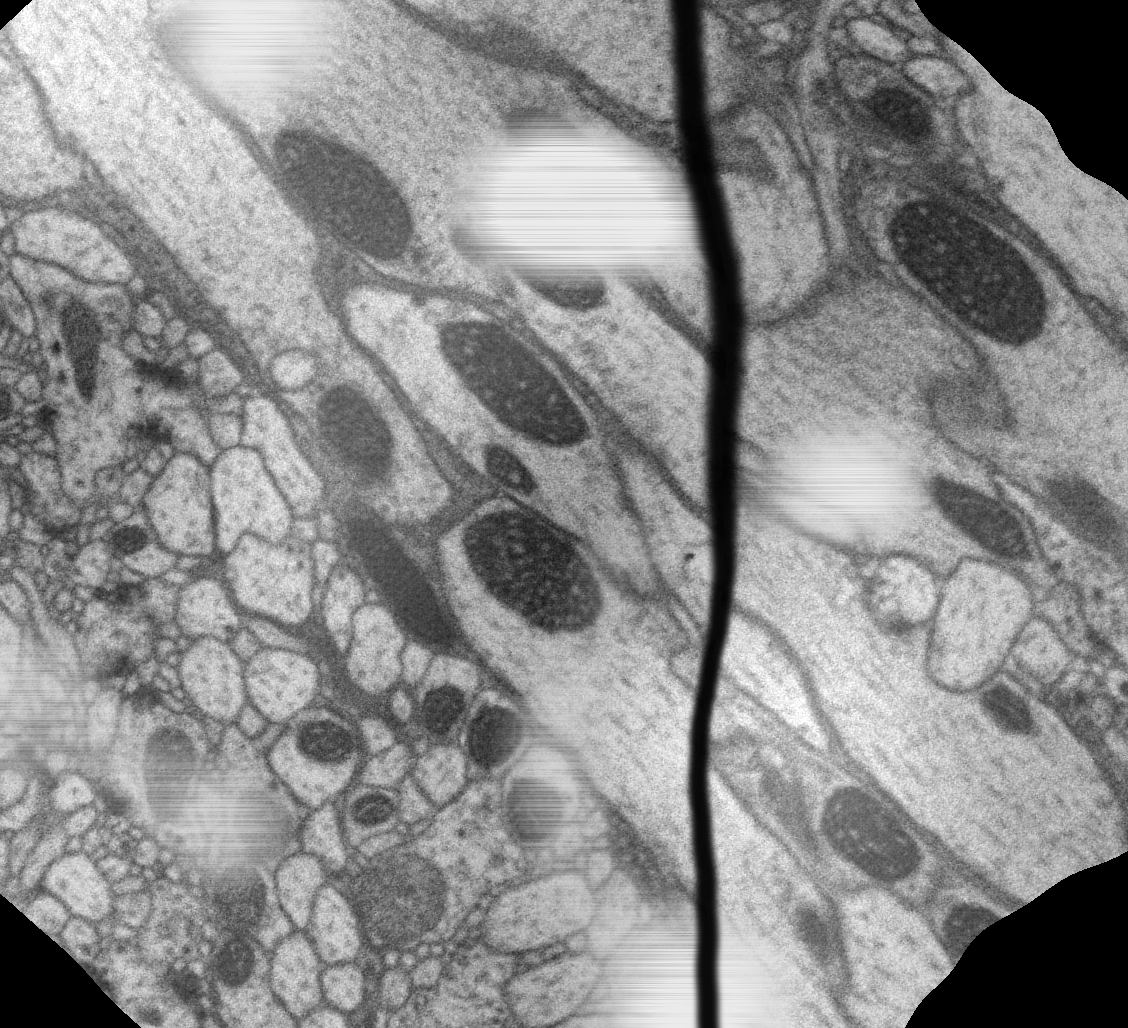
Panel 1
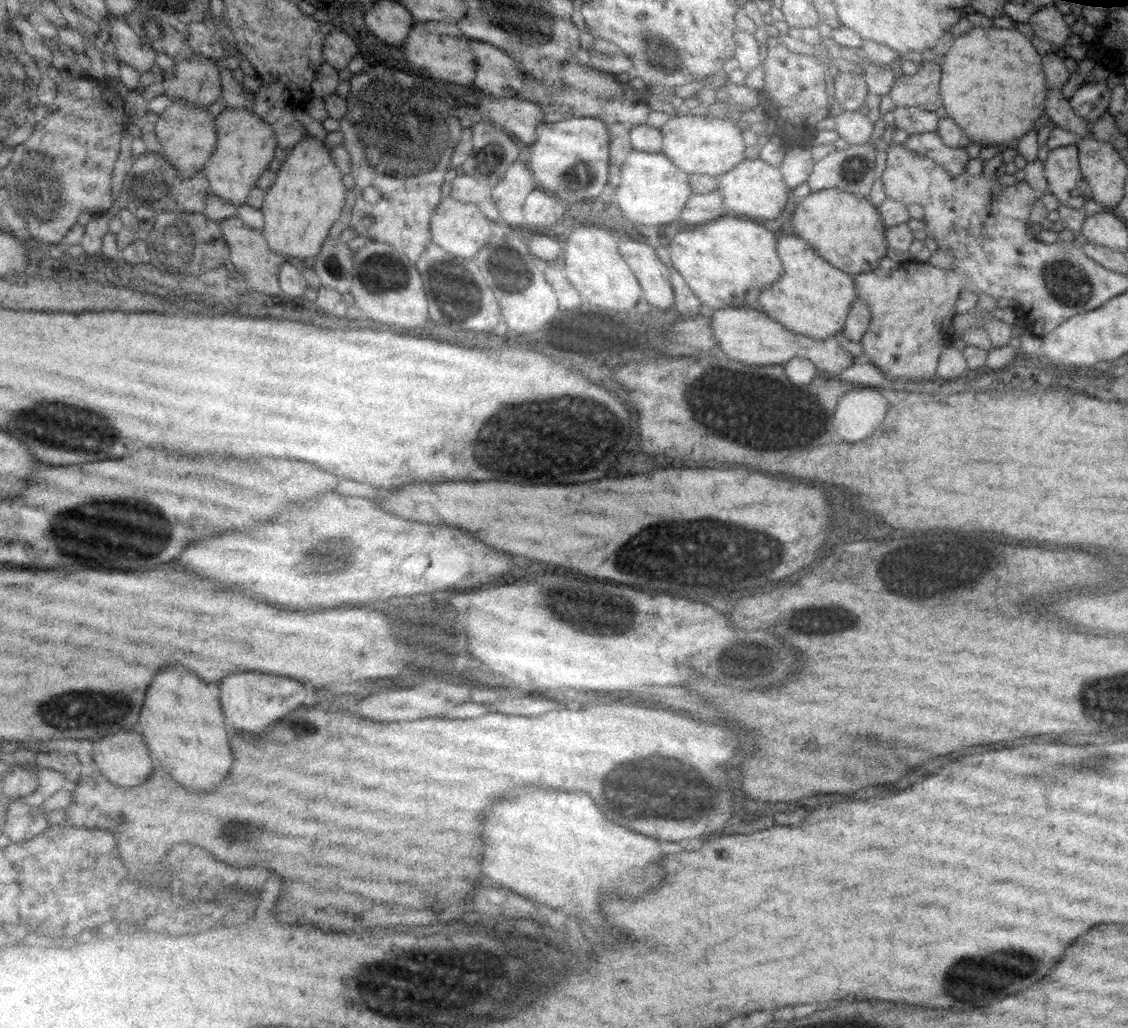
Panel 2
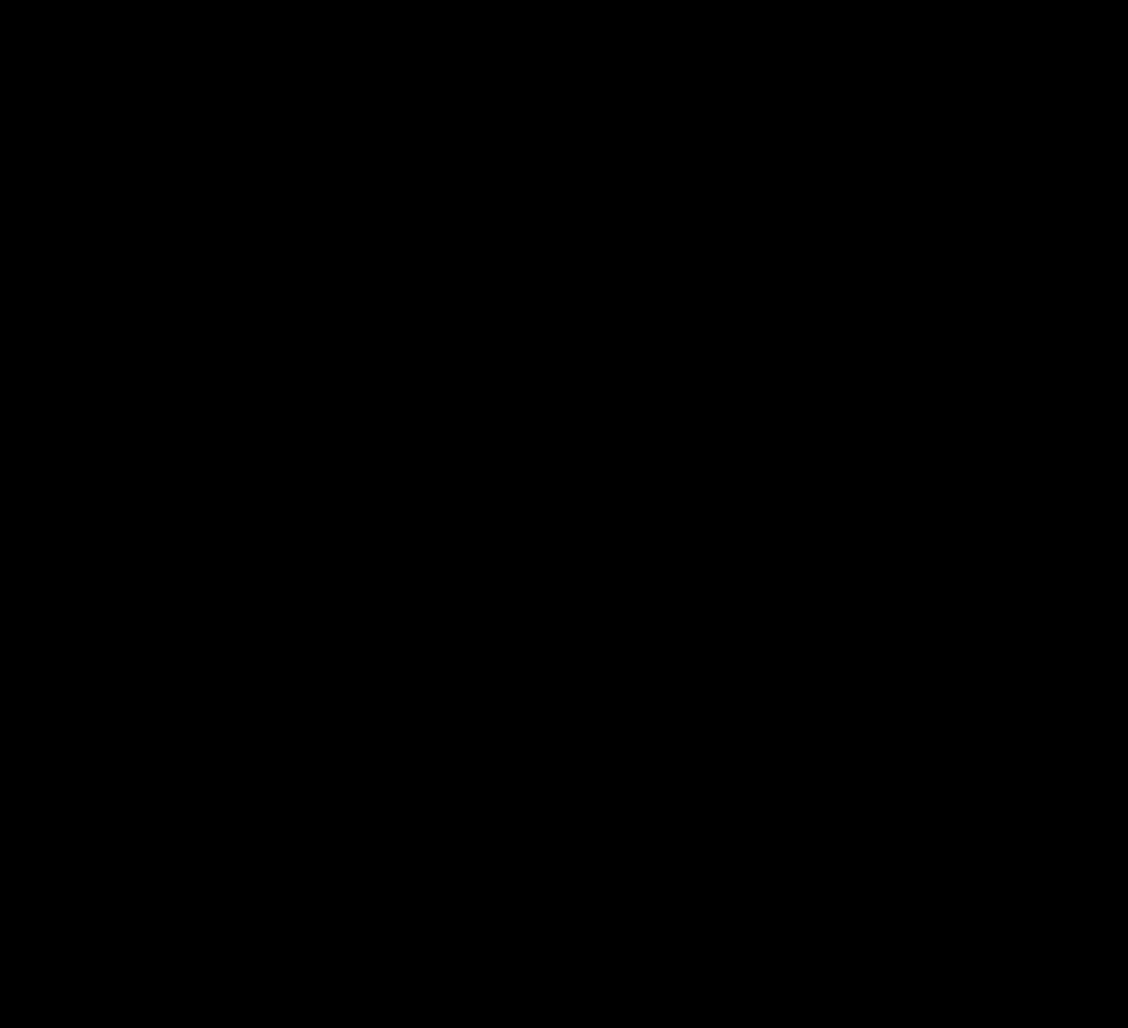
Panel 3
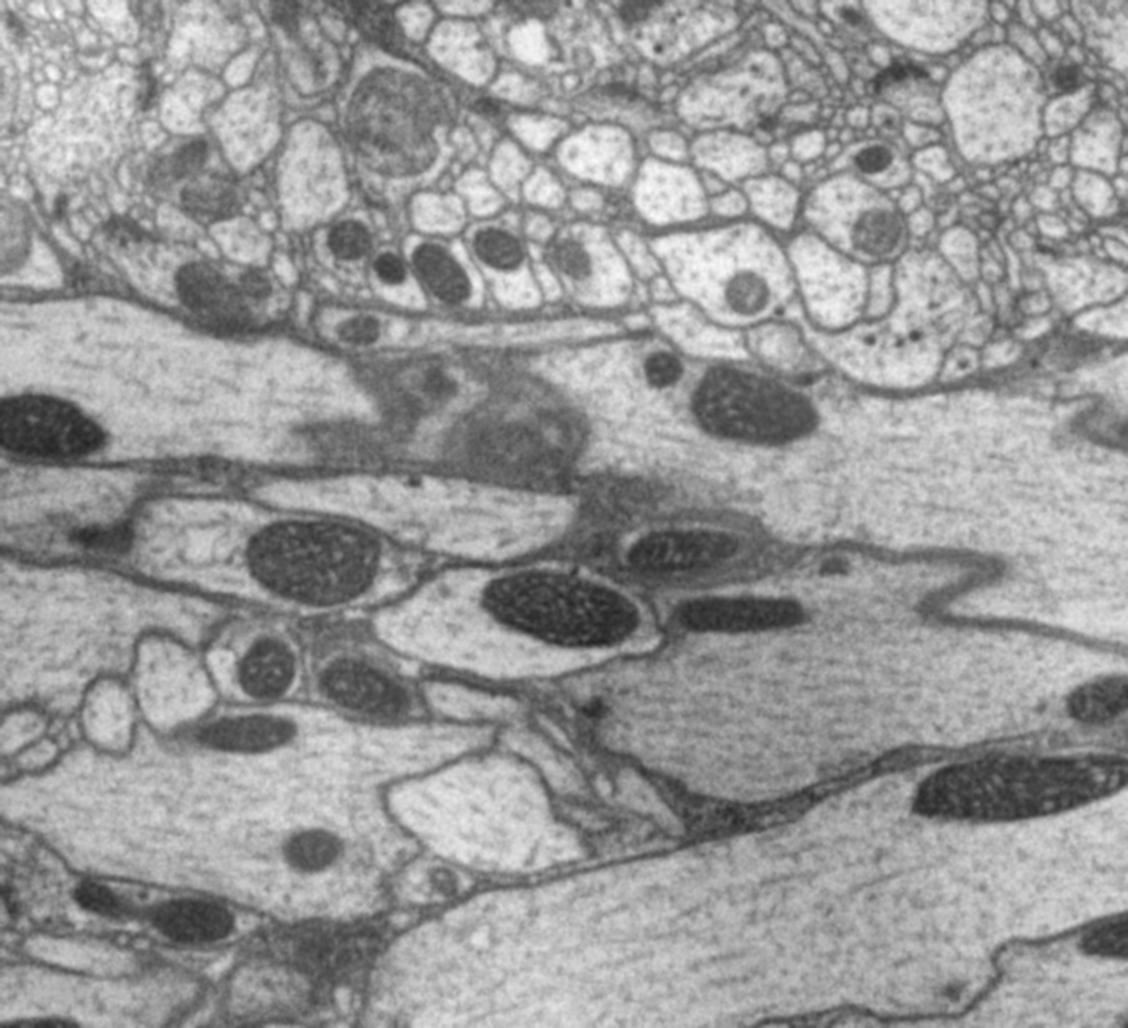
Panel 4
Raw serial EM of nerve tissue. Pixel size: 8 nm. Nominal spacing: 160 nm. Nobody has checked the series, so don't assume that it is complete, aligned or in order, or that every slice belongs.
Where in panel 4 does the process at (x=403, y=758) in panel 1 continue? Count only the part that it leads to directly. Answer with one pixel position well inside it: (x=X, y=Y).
(x=508, y=165)

